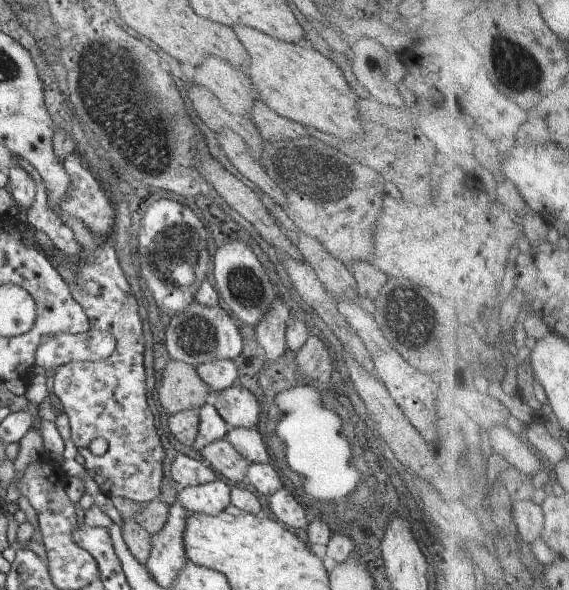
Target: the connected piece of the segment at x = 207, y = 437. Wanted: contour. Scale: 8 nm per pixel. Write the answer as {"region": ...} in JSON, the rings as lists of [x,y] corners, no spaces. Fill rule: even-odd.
{"region":[[[206,403],[196,412],[199,415],[200,424],[197,439],[193,444],[194,449],[200,450],[202,447],[214,443],[214,441],[226,438],[229,427],[226,421],[218,414],[214,405]]]}

